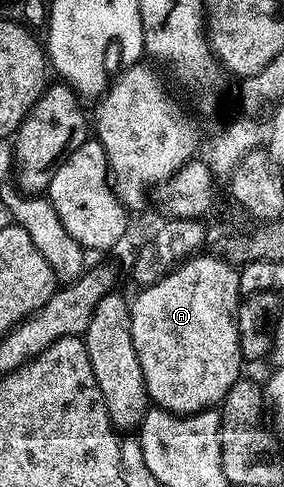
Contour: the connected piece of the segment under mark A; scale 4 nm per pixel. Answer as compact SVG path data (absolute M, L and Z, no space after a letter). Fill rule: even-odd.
M201 255L186 259L155 283L146 285L141 291L143 293L129 304L133 346L136 348L150 403L178 414L214 409L241 376L239 327L235 325L241 299L239 274L226 259L217 260L213 256Z

